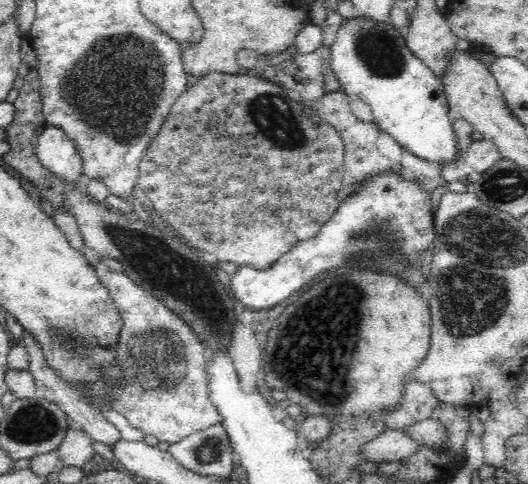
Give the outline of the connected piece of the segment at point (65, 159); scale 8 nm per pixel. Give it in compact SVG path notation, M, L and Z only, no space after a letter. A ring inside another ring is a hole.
M46 124L40 131L36 141L39 162L63 181L76 182L84 173L74 141L56 126Z

